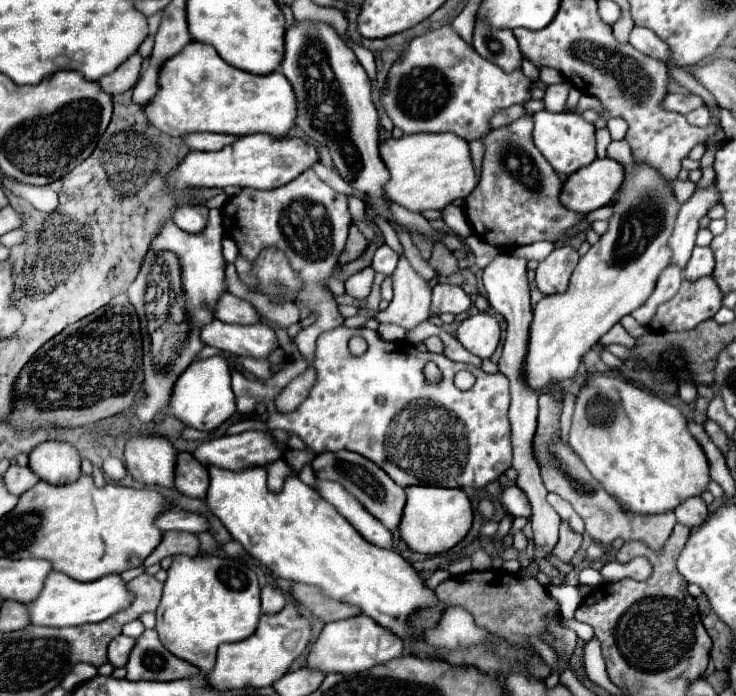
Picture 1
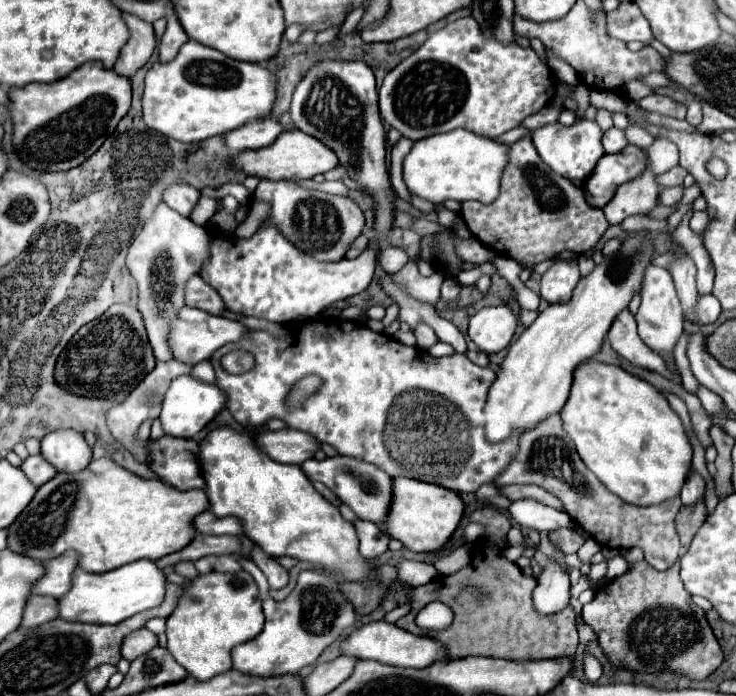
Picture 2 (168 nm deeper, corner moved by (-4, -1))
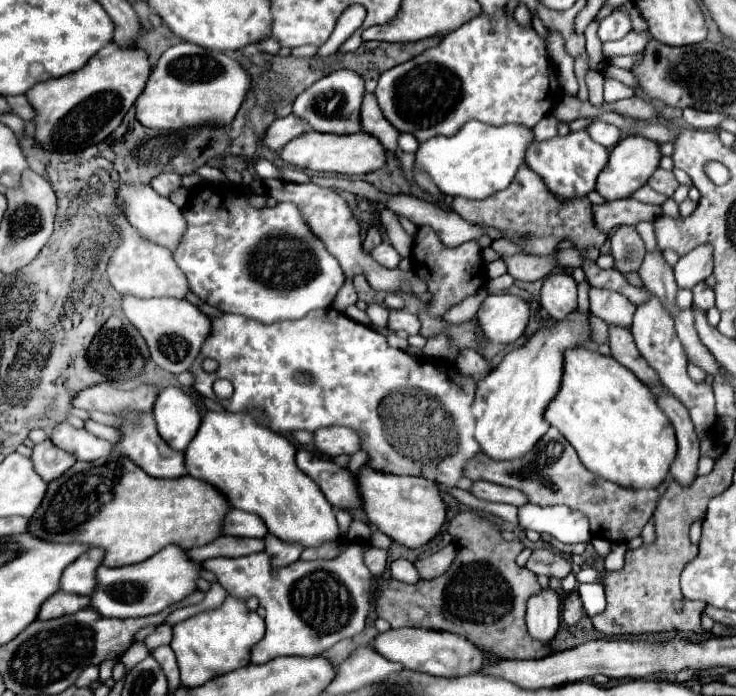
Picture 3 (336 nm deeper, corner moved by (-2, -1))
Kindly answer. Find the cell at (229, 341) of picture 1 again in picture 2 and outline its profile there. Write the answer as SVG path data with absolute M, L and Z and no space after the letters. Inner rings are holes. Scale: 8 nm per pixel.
M185 306L179 314L179 320L175 320L175 324L171 324L169 346L171 346L177 360L187 362L187 364L197 364L201 360L211 358L211 354L215 350L219 350L221 346L231 344L231 342L241 342L247 336L249 336L247 326L237 322L237 320L229 320L229 318L223 318L223 316L213 316L213 314L207 314L203 310Z

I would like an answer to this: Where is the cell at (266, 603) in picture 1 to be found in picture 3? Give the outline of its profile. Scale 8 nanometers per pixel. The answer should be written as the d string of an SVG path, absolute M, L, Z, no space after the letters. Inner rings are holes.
M267 534L265 536L265 552L271 558L273 568L281 568L281 566L289 566L291 562L299 560L301 552L305 550L305 546L295 544L295 542L283 542L281 538Z

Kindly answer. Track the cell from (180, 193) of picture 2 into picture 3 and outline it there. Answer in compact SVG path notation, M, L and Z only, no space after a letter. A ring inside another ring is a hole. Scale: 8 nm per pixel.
M165 172L165 174L161 174L161 176L157 176L157 178L151 180L151 188L155 192L159 192L161 196L169 196L179 186L181 186L181 176L173 174L173 172Z

